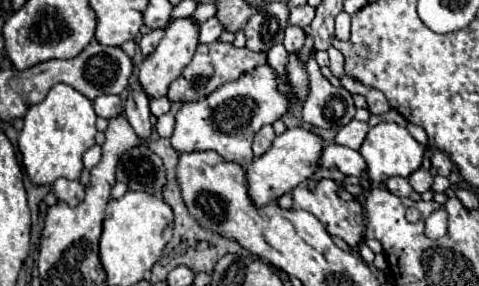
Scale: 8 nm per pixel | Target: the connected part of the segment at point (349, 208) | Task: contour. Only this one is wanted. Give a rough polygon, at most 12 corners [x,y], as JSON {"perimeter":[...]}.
{"perimeter":[[336,182],[292,190],[294,208],[318,220],[350,248],[364,234],[364,208],[344,202]]}

